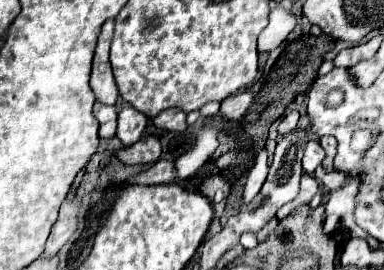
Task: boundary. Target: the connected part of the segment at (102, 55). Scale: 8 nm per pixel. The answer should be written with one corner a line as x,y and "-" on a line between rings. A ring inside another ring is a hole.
107,20
103,24
103,30
101,30
99,42
97,42
97,50
95,50
95,58
93,58
93,72
91,72
91,88
97,96
97,100
103,104
115,104
119,98
115,78
111,72
111,64
109,64
113,26
115,26
115,20

